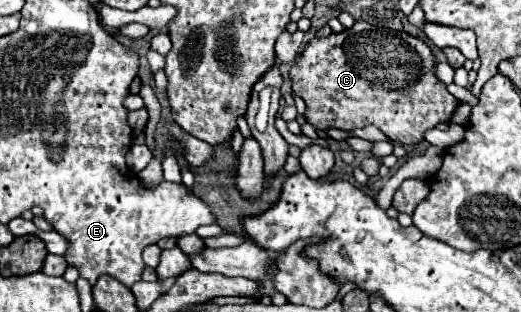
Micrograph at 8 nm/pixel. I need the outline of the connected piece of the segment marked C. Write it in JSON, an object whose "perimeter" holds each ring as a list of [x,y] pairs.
{"perimeter":[[[356,22],[350,30],[344,30],[340,34],[330,34],[328,38],[312,38],[306,48],[302,50],[302,54],[298,56],[298,60],[294,62],[294,66],[290,68],[290,80],[292,80],[292,90],[294,94],[298,94],[304,102],[306,102],[306,112],[304,118],[308,124],[312,124],[316,130],[330,130],[330,128],[338,128],[338,130],[356,130],[356,128],[364,128],[368,124],[380,128],[392,142],[396,144],[418,144],[424,140],[424,132],[434,128],[440,122],[448,122],[448,118],[452,118],[452,110],[456,110],[456,98],[446,90],[446,84],[442,84],[436,76],[434,76],[434,54],[430,50],[430,46],[426,42],[422,42],[420,38],[414,38],[406,32],[394,32],[394,30],[382,30],[376,28],[368,22]]]}

